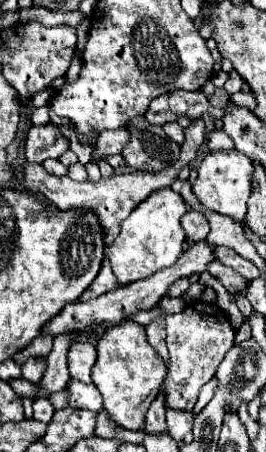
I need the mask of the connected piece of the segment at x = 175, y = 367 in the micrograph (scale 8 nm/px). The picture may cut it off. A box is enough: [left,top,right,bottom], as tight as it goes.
[161,302,237,412]

